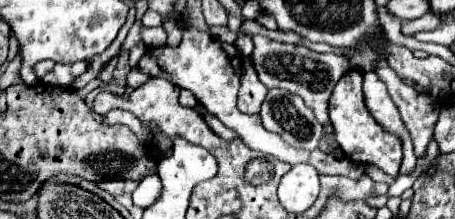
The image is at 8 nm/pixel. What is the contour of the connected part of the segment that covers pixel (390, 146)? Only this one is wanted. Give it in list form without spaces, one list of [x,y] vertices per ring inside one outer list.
[[[348,70],[338,80],[338,84],[332,92],[332,98],[330,98],[330,122],[334,126],[334,134],[336,134],[336,140],[342,148],[342,152],[350,160],[354,160],[358,164],[374,164],[390,176],[398,174],[400,162],[402,162],[400,140],[396,136],[390,136],[370,116],[366,102],[364,102],[364,94],[362,94],[362,72],[360,70]]]

